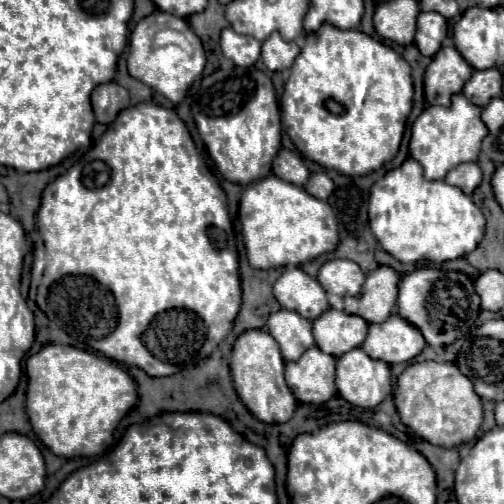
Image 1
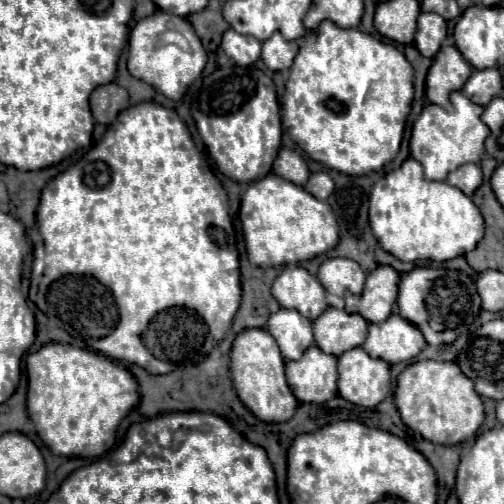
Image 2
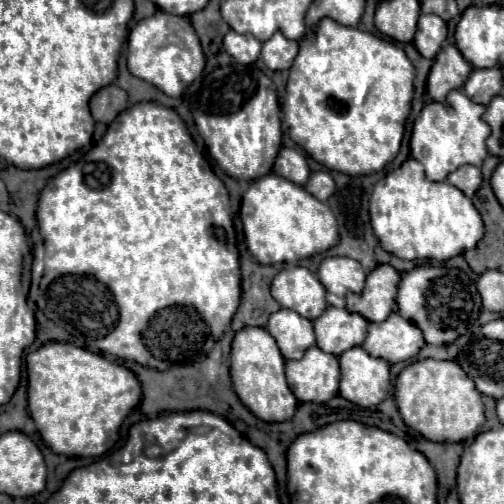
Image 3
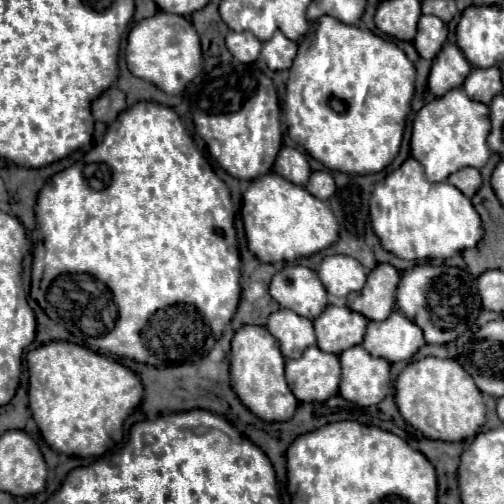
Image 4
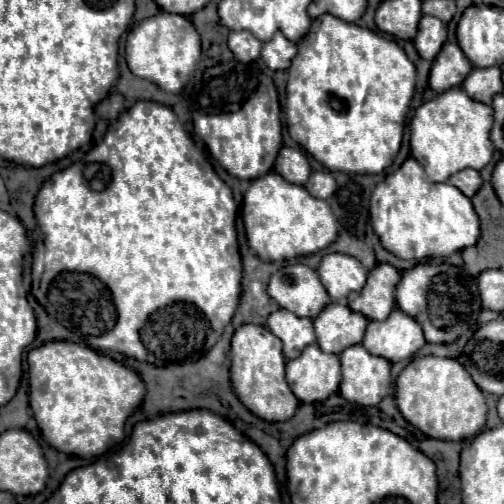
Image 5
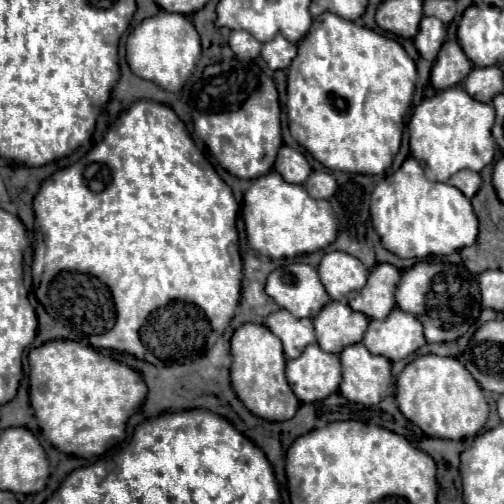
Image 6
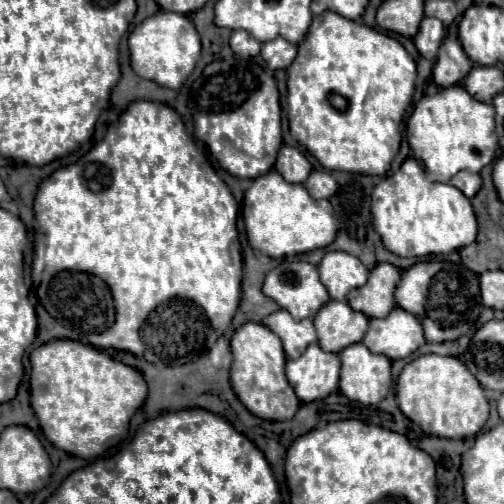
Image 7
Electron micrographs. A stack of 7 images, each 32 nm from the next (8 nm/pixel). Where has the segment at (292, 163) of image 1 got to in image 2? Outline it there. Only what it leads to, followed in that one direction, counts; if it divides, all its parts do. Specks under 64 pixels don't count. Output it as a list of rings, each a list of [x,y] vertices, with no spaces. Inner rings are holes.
[[[282,148],[278,152],[272,170],[274,170],[274,174],[284,176],[284,180],[290,180],[298,186],[304,186],[310,176],[310,170],[308,170],[302,154],[296,150],[290,150],[290,148]]]

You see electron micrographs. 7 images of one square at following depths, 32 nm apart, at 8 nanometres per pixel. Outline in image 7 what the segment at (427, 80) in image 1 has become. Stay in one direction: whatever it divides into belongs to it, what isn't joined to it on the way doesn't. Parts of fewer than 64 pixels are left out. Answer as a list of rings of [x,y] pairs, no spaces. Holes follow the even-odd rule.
[[[446,38],[440,46],[434,64],[434,82],[442,88],[454,86],[470,72],[470,68],[472,68],[472,60],[468,60],[466,52],[460,48],[460,42],[454,38]]]

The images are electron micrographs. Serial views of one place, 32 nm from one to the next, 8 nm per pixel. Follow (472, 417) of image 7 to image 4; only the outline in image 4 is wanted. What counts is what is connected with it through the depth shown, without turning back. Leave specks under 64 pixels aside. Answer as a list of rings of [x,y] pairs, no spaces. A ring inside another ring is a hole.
[[[422,358],[410,362],[396,378],[396,406],[402,418],[430,440],[462,442],[474,438],[486,422],[482,392],[456,360]]]

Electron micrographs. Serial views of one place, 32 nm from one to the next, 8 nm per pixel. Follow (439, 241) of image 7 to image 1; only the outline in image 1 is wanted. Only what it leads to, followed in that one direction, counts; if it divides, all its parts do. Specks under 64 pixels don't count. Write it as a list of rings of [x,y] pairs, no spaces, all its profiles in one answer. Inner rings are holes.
[[[406,158],[396,170],[390,170],[380,178],[370,192],[370,228],[380,242],[380,246],[400,262],[446,262],[472,252],[484,236],[484,216],[470,196],[460,192],[460,188],[446,184],[444,180],[426,180],[422,166],[414,158]]]

